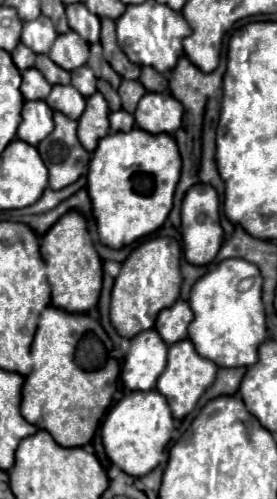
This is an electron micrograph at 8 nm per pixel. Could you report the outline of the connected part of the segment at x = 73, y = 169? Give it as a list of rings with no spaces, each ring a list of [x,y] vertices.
[[[54,113],[54,131],[40,141],[38,153],[48,167],[48,187],[62,189],[74,183],[88,167],[90,153],[76,137],[78,123],[64,113]]]

